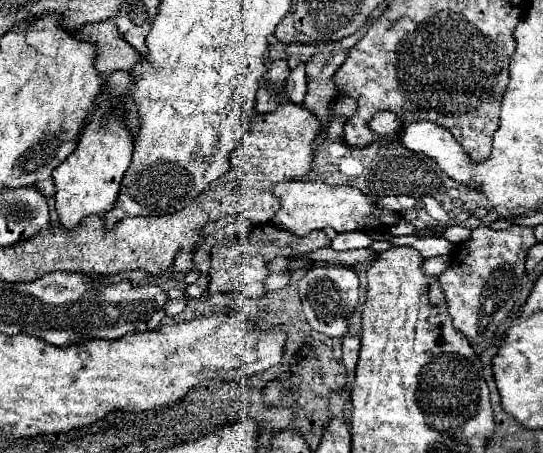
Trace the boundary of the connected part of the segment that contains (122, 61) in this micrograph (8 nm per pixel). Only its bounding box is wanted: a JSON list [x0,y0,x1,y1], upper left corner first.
[77,20,143,74]

